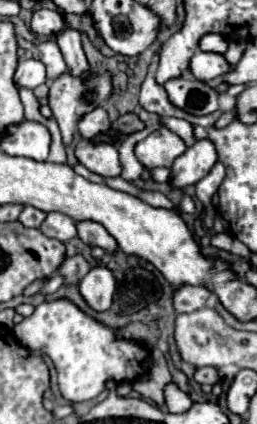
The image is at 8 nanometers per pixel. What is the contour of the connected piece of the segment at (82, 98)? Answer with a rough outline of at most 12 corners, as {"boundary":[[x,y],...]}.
{"boundary":[[110,74],[50,82],[50,108],[64,144],[80,114],[112,94]]}

